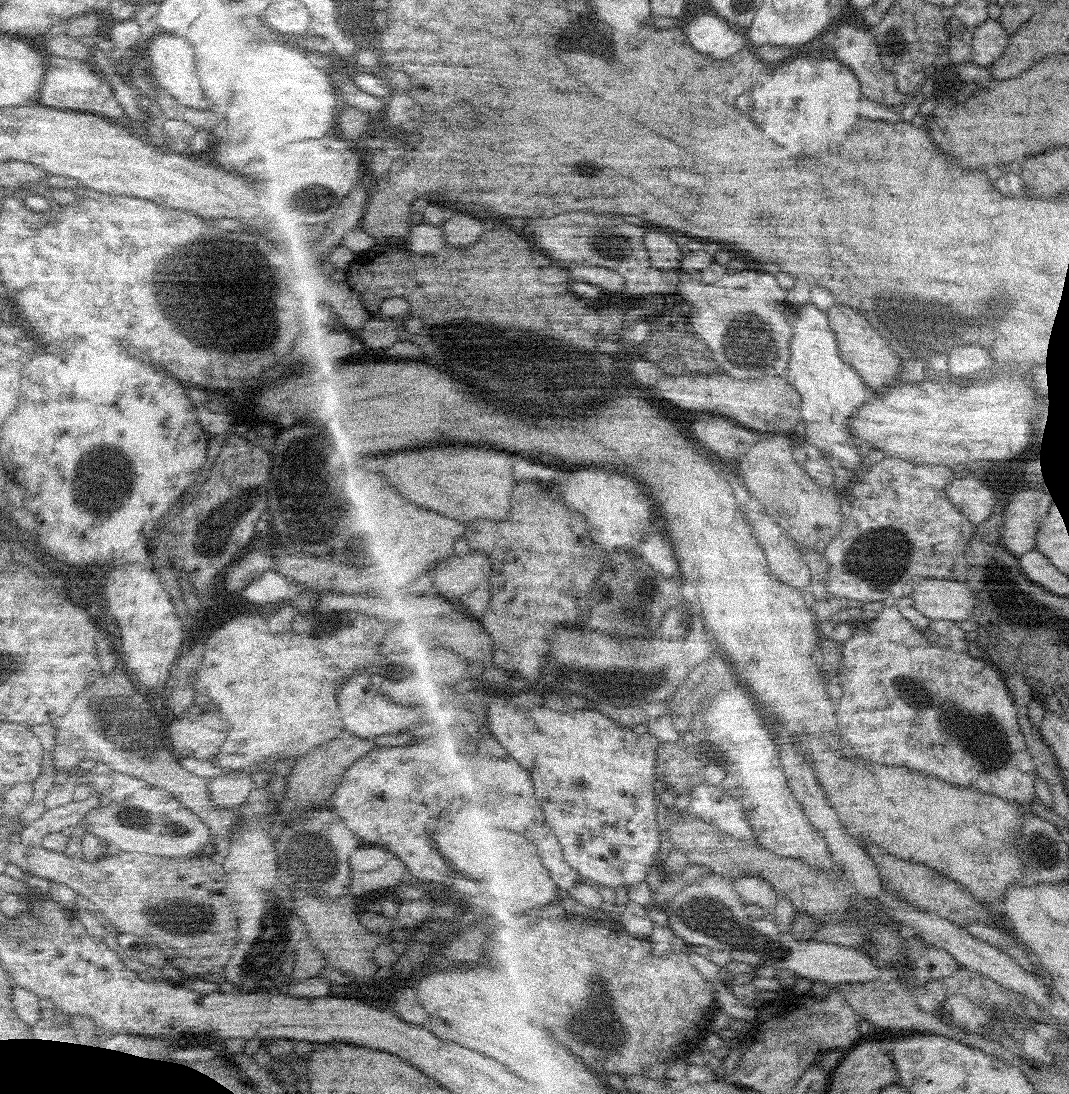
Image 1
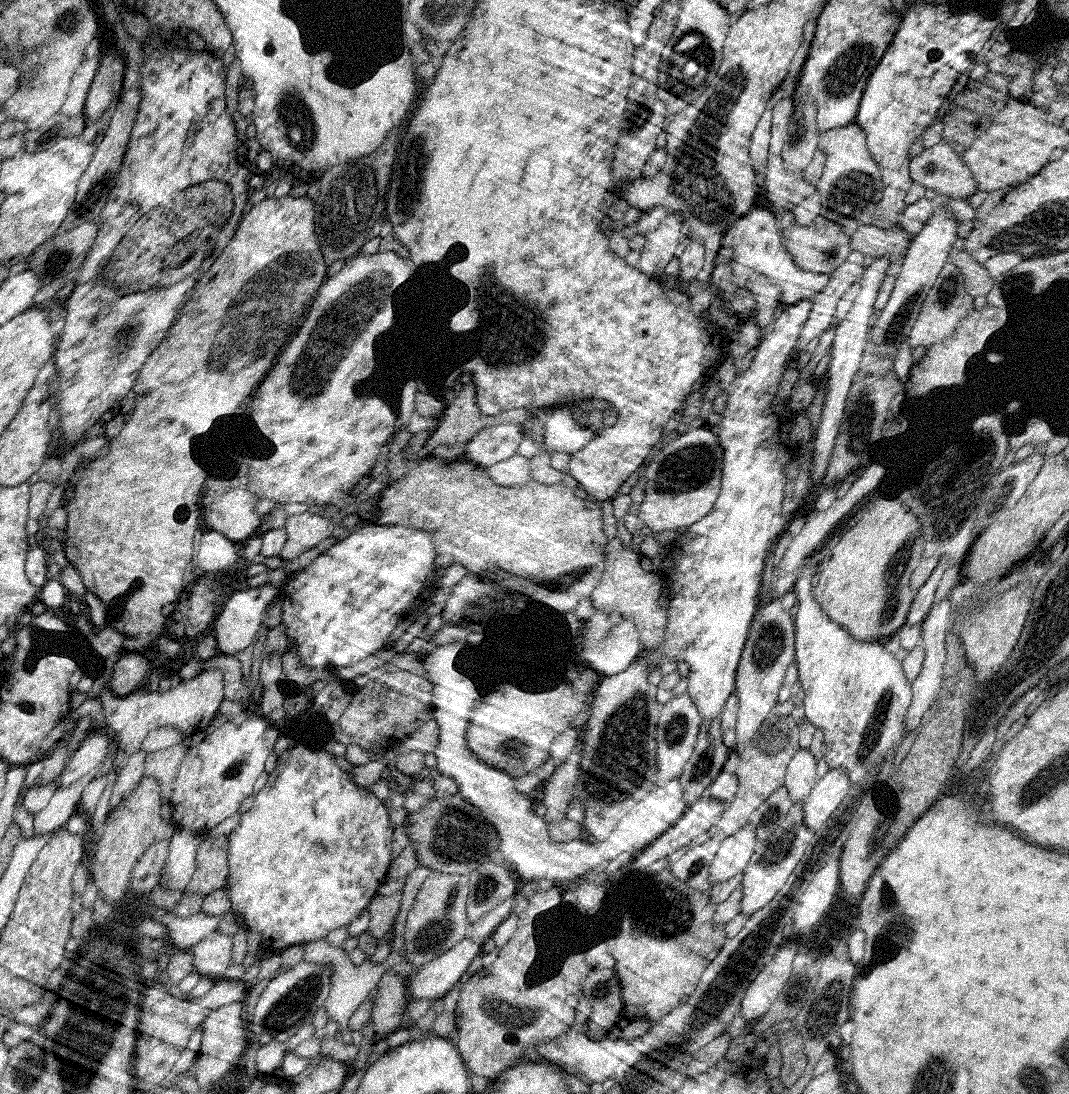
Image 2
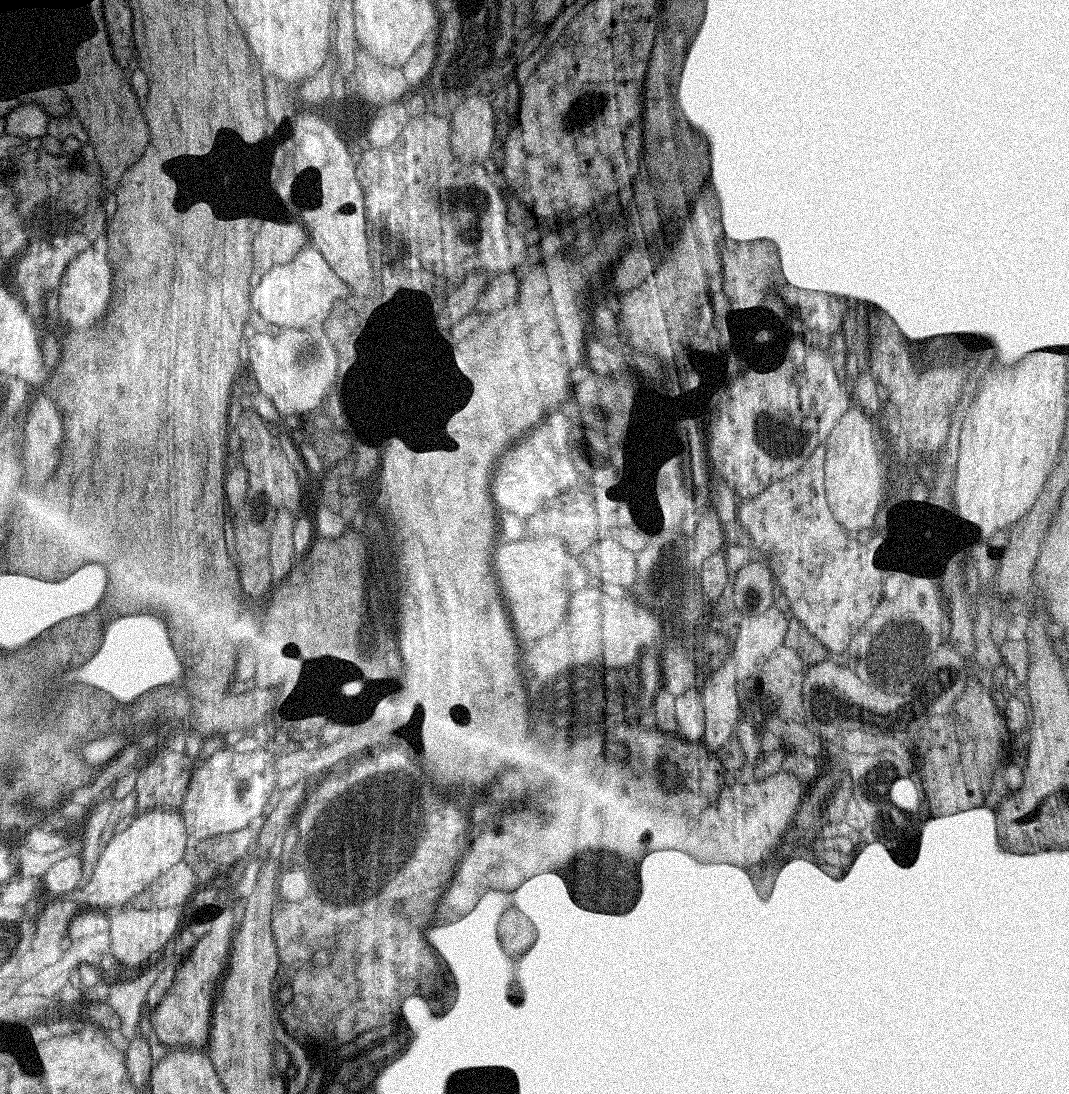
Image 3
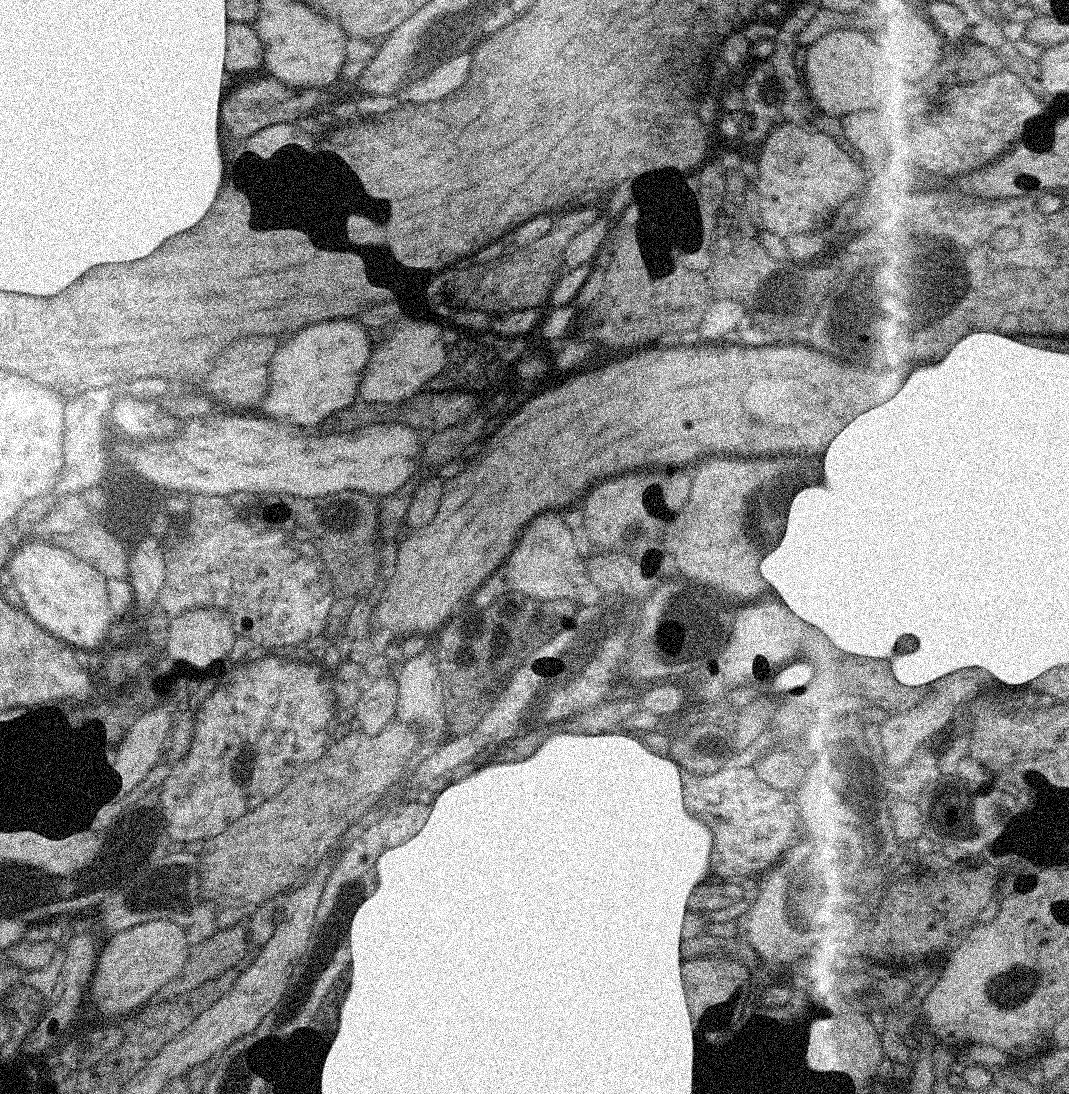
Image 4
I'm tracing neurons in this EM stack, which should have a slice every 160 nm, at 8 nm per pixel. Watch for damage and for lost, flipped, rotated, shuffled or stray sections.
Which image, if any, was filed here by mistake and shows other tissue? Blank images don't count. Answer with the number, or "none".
2

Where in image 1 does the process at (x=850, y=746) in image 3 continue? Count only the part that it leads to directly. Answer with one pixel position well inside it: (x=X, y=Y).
(x=228, y=791)

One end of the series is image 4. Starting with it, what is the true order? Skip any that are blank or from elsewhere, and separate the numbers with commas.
4, 3, 1

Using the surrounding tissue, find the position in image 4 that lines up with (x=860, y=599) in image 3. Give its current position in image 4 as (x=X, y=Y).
(x=747, y=855)

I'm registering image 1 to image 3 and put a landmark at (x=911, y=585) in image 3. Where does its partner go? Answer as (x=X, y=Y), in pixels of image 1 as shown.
(x=375, y=890)

